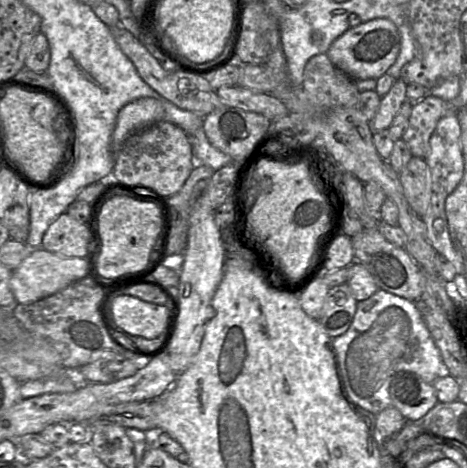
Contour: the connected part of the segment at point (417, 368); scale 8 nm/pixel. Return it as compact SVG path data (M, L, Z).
M382 289L358 302L349 329L332 339L348 396L357 406L373 415L392 406L389 387L394 374L412 372L433 384L445 373L441 353L415 302Z

